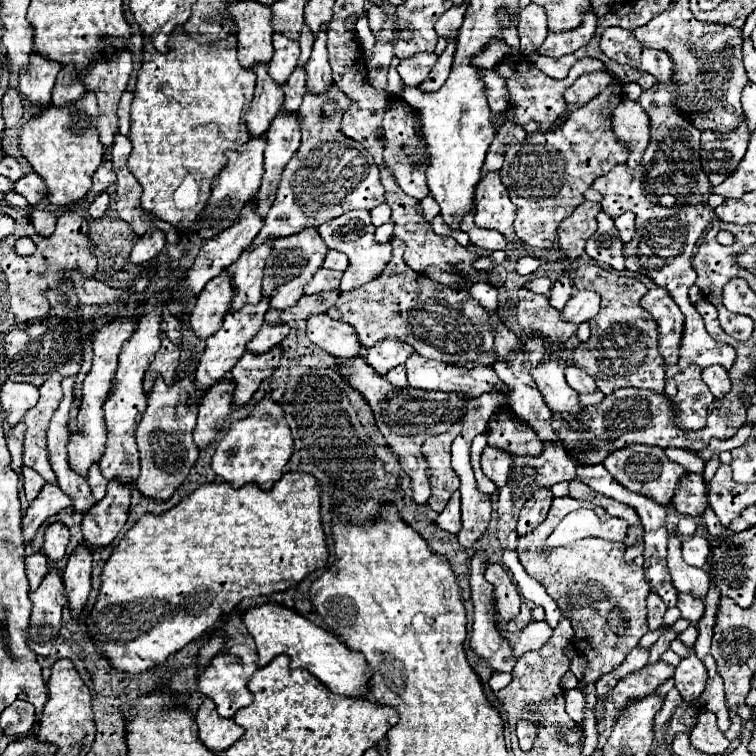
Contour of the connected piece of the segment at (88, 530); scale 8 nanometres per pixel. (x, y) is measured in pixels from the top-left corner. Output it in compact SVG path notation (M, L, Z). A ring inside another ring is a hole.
M111 480L103 500L93 504L83 516L83 538L91 548L107 546L121 532L129 516L133 484Z

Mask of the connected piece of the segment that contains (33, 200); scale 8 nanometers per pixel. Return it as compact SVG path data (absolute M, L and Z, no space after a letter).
M29 172L29 174L25 174L23 178L19 178L19 180L15 182L15 190L17 190L21 196L25 196L29 204L37 204L37 202L45 196L47 186L45 186L43 178L39 178L35 172Z

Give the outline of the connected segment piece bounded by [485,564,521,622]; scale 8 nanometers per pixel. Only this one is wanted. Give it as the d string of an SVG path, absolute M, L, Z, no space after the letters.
M489 564L485 570L485 578L495 586L495 602L501 620L513 620L521 610L521 596L515 582L499 564Z

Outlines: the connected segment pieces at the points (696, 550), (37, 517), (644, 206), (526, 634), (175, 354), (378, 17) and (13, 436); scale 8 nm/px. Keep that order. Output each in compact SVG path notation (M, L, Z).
M689 536L683 540L683 558L695 568L705 568L709 560L709 542L703 536Z
M55 482L45 484L35 498L35 502L25 510L23 514L23 538L25 544L29 544L37 532L37 528L63 508L71 504L71 496L67 496Z
M607 28L601 36L601 50L622 65L639 68L655 76L657 84L651 90L641 92L639 104L651 118L651 142L643 154L643 162L639 168L629 168L621 164L593 182L593 188L603 196L601 206L603 212L611 218L621 216L625 210L637 214L637 234L625 244L623 254L627 258L627 270L649 276L657 286L669 290L677 306L685 316L683 336L679 346L679 368L689 366L713 366L719 364L723 368L731 368L735 350L729 344L715 342L703 324L703 318L689 302L689 288L695 284L695 270L691 266L695 244L713 220L713 208L707 204L711 182L701 168L699 160L699 130L691 120L677 108L677 88L675 88L675 72L673 62L663 50L643 48L631 30L623 28Z
M499 620L499 630L501 630L503 636L511 642L517 658L519 658L523 652L527 652L527 650L543 648L543 644L547 644L547 640L551 638L551 632L553 632L553 628L551 628L547 622L531 622L531 624L527 624L523 630L511 634L511 632L503 630L503 622L501 622L501 620Z
M165 333L161 334L161 341L161 348L159 348L155 360L151 362L149 370L145 372L145 380L143 380L145 392L151 390L151 386L155 382L155 376L161 376L163 380L171 382L175 378L175 372L177 372L177 366L179 366L179 358L181 358L183 348L175 346Z
M371 6L371 8L367 10L367 18L369 18L371 30L373 30L375 34L379 34L381 28L383 28L383 22L387 20L387 14L385 14L385 10L383 10L381 6Z
M21 422L21 424L17 424L17 426L13 428L13 432L7 436L7 446L9 446L11 458L13 458L13 462L11 462L11 468L13 468L13 470L19 468L19 466L23 466L23 462L21 462L21 454L23 454L23 434L25 434L25 424Z

